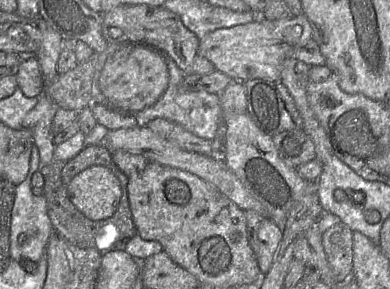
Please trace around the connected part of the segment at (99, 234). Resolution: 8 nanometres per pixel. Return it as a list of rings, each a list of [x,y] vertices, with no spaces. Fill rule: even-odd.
[[[88,145],[67,162],[53,161],[51,164],[41,166],[39,169],[39,172],[43,174],[45,180],[43,192],[47,200],[48,215],[54,233],[79,248],[94,249],[101,254],[110,251],[125,251],[128,240],[137,234],[128,201],[128,177],[117,168],[112,160],[112,153],[105,146]],[[91,166],[104,166],[108,168],[120,183],[121,198],[117,210],[112,217],[105,220],[89,220],[72,204],[68,197],[67,186],[71,180],[77,174]]]

